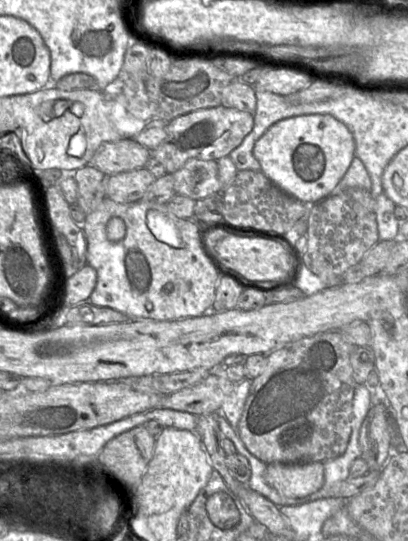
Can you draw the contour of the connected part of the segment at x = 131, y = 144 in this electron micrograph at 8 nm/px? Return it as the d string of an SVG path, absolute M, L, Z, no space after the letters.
M122 138L115 142L104 143L95 152L91 164L106 176L145 168L150 151L133 138Z

